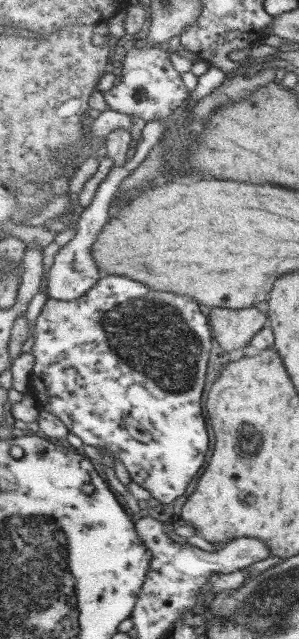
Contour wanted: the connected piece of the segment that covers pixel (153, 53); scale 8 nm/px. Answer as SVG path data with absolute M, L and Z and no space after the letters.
M145 46L131 48L122 62L122 78L118 85L105 92L105 101L112 110L137 115L145 122L173 114L189 98L189 90L183 84L181 73L175 70L170 54L165 47Z

